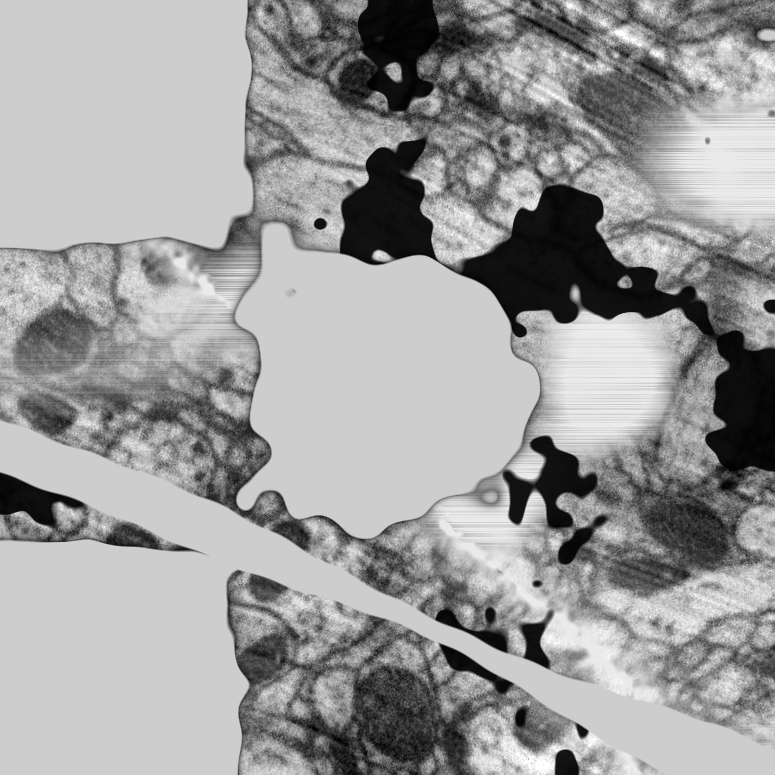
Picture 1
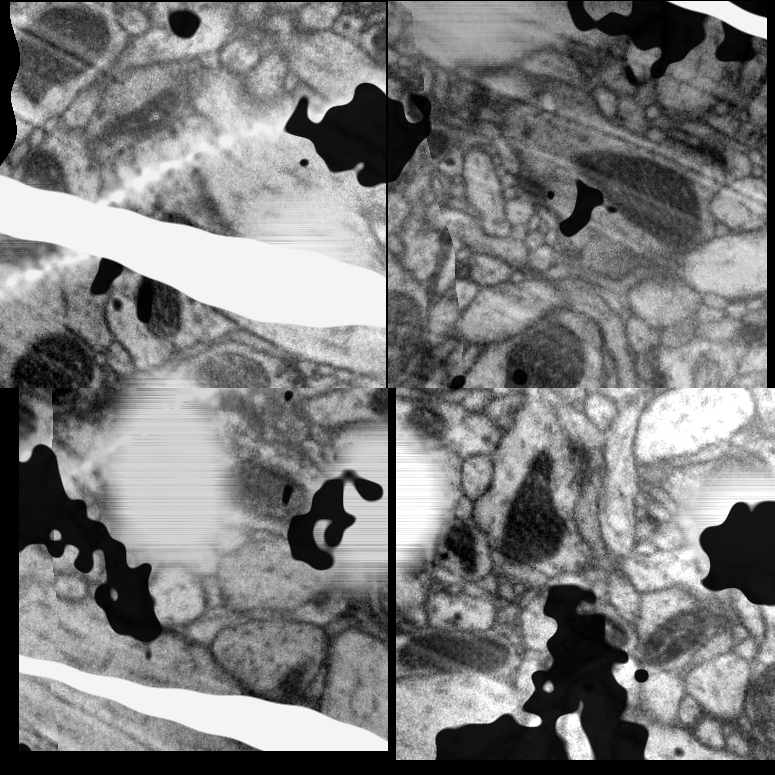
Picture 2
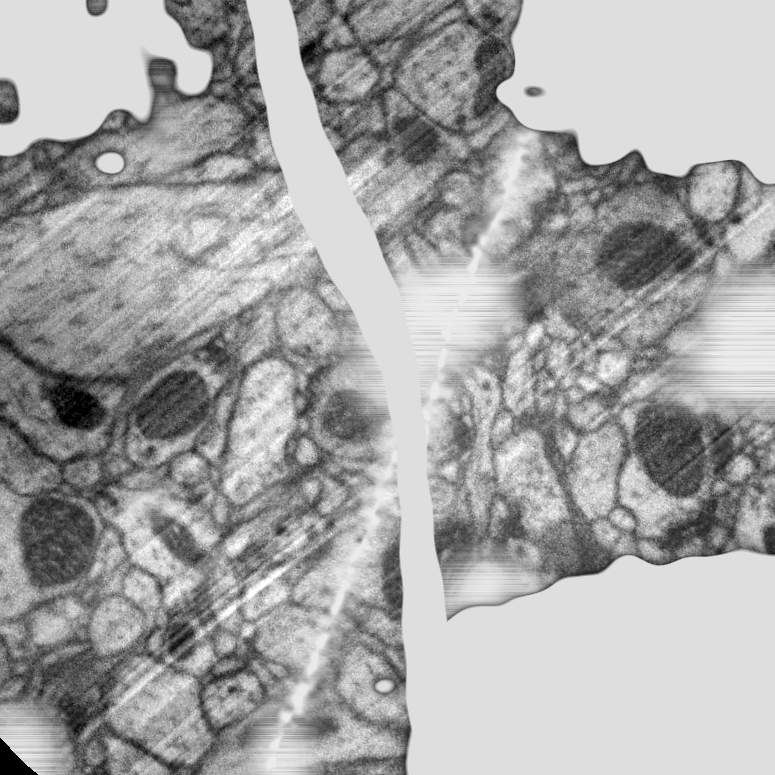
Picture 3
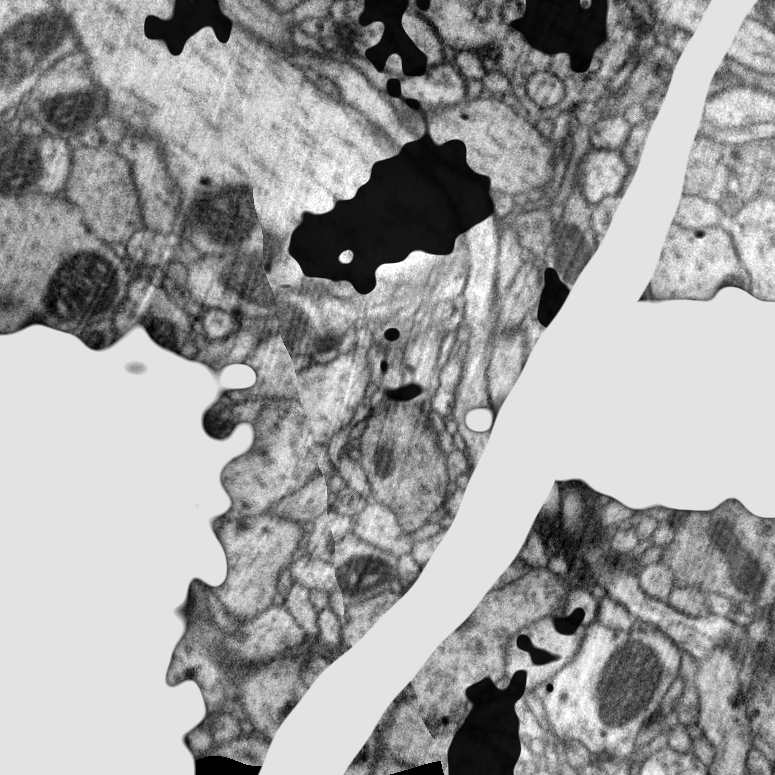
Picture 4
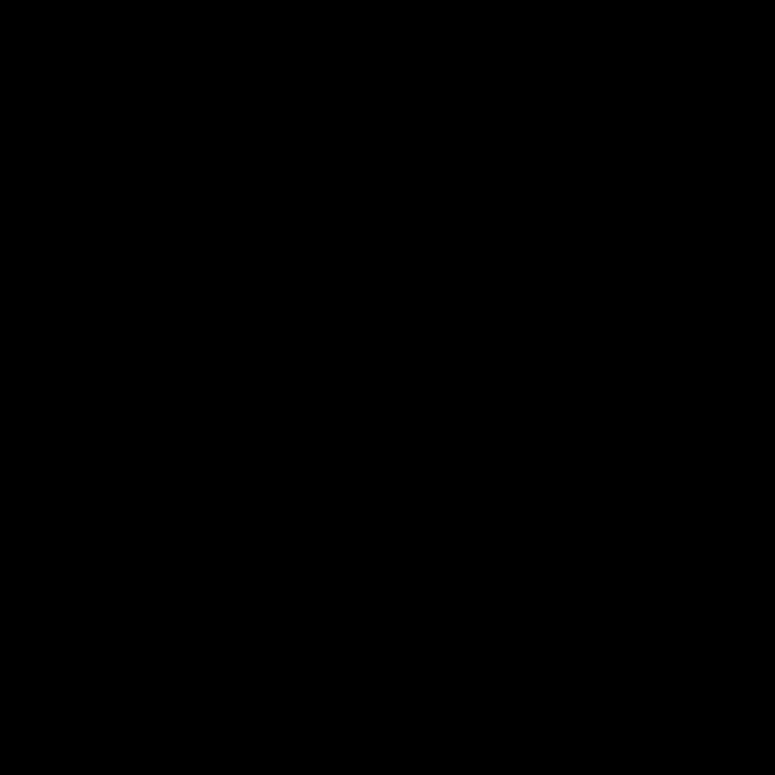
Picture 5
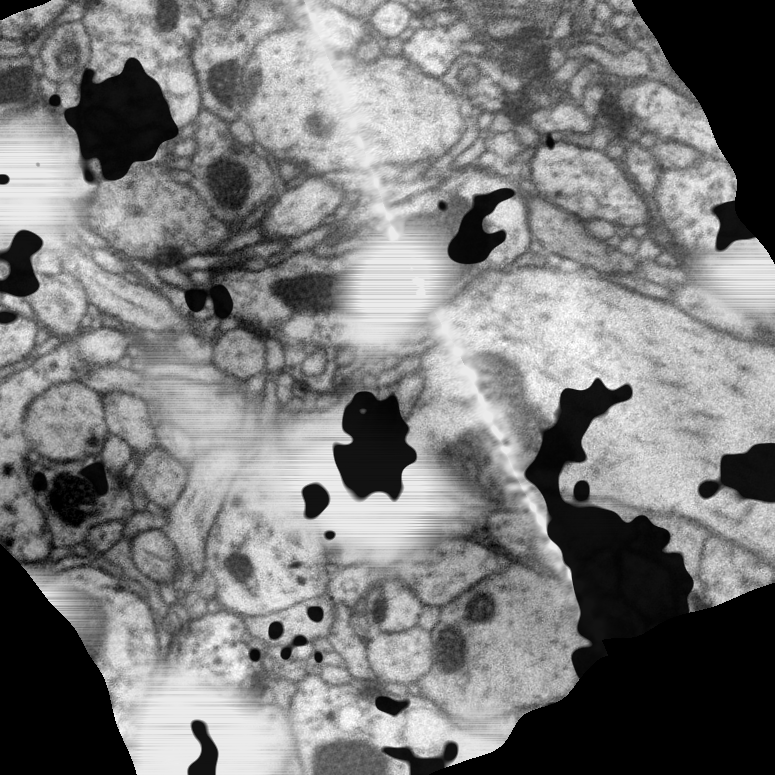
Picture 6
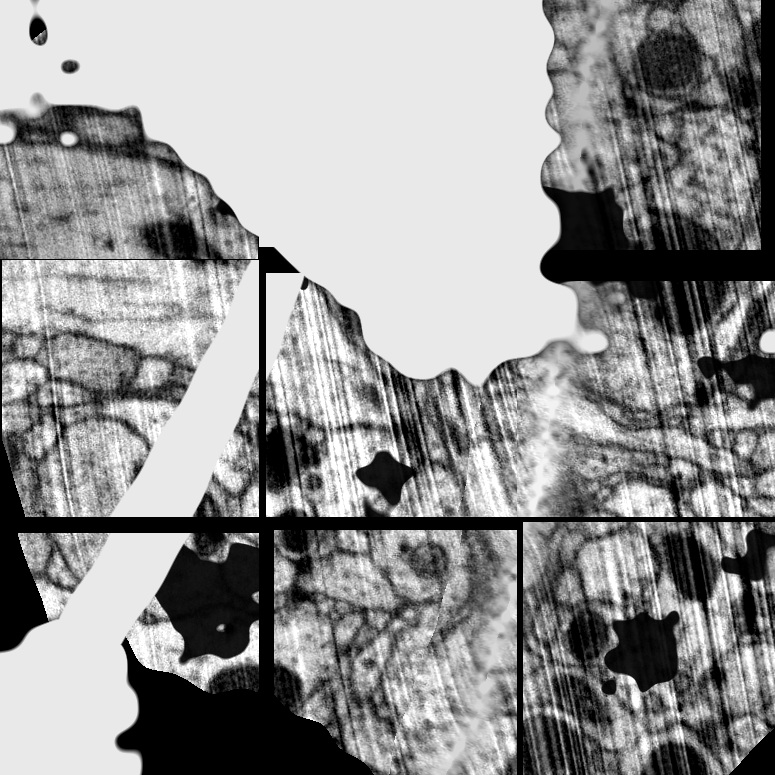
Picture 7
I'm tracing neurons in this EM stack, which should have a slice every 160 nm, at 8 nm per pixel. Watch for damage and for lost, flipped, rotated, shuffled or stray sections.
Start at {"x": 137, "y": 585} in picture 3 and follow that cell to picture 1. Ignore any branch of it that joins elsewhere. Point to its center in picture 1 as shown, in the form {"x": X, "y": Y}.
{"x": 69, "y": 514}

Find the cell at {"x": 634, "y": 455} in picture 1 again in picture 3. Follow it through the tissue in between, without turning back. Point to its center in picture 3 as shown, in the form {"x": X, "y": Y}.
{"x": 457, "y": 189}

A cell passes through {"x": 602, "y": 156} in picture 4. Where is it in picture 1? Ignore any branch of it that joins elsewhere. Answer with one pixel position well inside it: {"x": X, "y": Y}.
{"x": 518, "y": 198}

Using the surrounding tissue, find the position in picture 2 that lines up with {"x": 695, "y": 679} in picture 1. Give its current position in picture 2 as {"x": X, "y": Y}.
{"x": 655, "y": 368}

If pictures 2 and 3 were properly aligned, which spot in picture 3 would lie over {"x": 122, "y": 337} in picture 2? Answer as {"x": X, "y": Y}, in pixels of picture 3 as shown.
{"x": 73, "y": 462}

